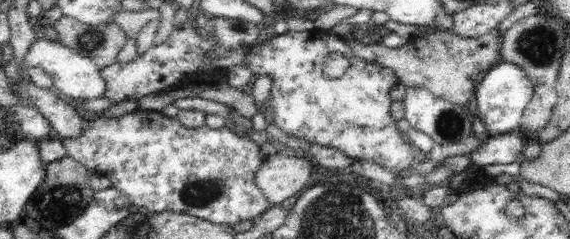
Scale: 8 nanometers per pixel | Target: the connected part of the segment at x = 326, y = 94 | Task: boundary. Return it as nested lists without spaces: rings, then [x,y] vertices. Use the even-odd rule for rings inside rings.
[[[311,30],[311,31],[288,31],[284,35],[277,35],[270,39],[270,43],[264,41],[261,45],[249,46],[246,51],[246,59],[243,65],[250,69],[253,77],[253,81],[255,77],[259,77],[263,74],[269,74],[273,77],[274,83],[273,87],[271,87],[271,99],[269,99],[269,105],[273,107],[273,117],[272,123],[277,127],[280,127],[285,133],[289,133],[289,135],[293,135],[293,137],[297,137],[297,139],[305,139],[305,141],[309,141],[309,143],[317,143],[317,145],[323,145],[323,147],[335,147],[335,149],[339,149],[339,151],[343,151],[344,155],[347,157],[351,157],[353,160],[356,159],[366,159],[374,161],[377,165],[384,167],[388,171],[390,171],[395,177],[399,177],[399,173],[401,171],[405,171],[405,169],[411,170],[416,164],[418,159],[415,159],[417,156],[417,151],[415,151],[414,147],[411,146],[411,143],[406,139],[404,132],[399,132],[397,128],[397,121],[395,118],[391,116],[391,103],[392,101],[390,92],[398,85],[398,77],[395,76],[395,72],[391,70],[391,68],[385,68],[375,62],[368,62],[363,59],[359,59],[354,53],[349,45],[345,42],[345,39],[340,36],[336,36],[331,33],[329,30]],[[328,53],[341,53],[343,56],[347,56],[349,58],[349,69],[339,77],[339,79],[329,79],[329,77],[325,77],[323,75],[323,60],[327,57]]]

